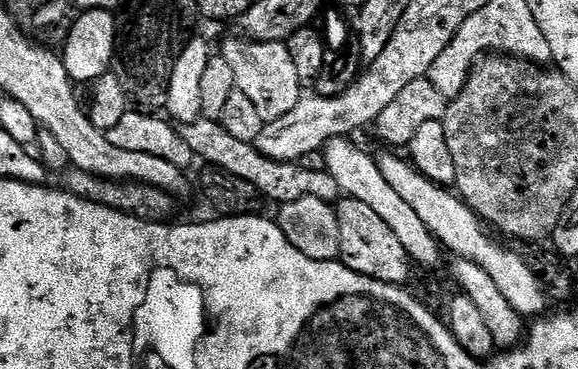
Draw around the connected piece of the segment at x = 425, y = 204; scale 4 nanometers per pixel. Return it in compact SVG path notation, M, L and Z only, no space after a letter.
M382 154L377 155L376 161L382 169L384 180L388 180L388 184L392 184L392 188L396 188L396 192L400 192L400 196L404 196L408 204L412 204L420 220L424 220L424 224L434 233L439 243L442 243L445 249L447 246L461 259L474 262L480 268L484 268L484 272L488 272L488 276L496 280L496 284L504 292L512 308L516 308L518 314L545 315L546 305L548 305L546 292L542 289L541 280L532 272L525 257L519 251L517 254L514 250L505 250L500 243L493 242L490 239L491 231L457 193L451 192L445 186L439 186L437 182L428 180L405 157L402 158L397 158L394 154Z

